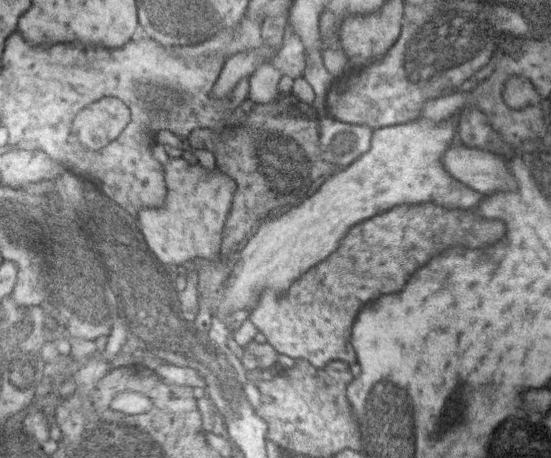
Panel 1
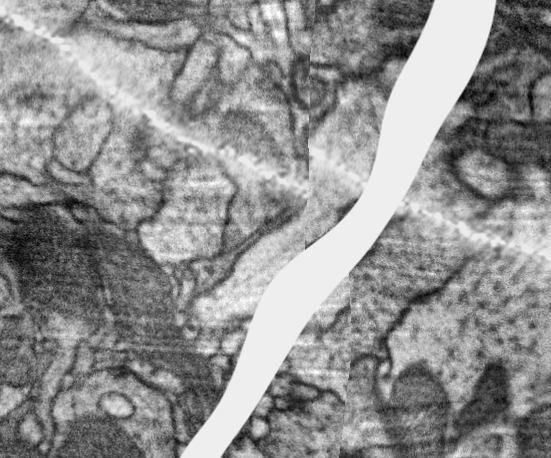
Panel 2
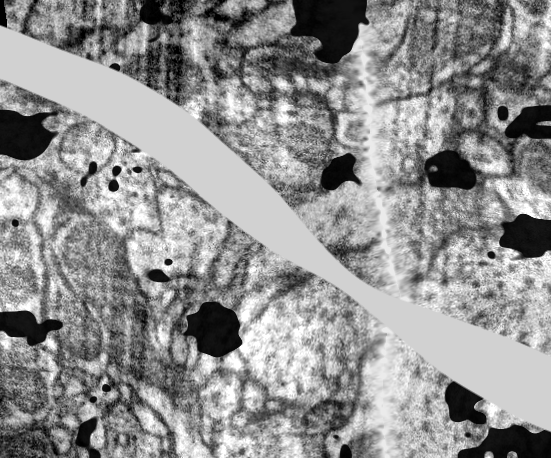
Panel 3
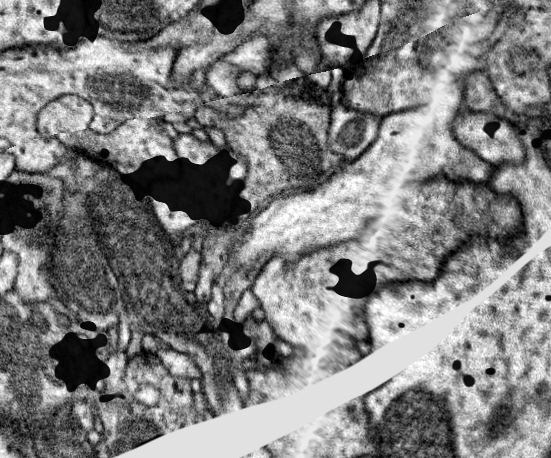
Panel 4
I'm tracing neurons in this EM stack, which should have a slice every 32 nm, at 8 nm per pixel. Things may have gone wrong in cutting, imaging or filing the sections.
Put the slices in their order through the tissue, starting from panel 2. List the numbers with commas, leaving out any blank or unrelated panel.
2, 1, 4, 3

